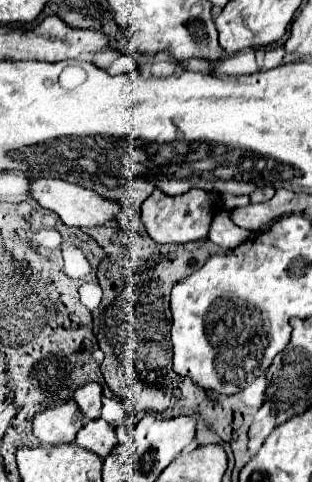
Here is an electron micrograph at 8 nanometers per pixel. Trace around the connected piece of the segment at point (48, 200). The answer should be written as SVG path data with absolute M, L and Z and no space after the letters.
M49 178L31 180L31 196L39 202L39 206L55 212L63 224L77 226L77 228L105 226L121 210L119 202L99 196L95 190L87 190L87 188L79 186L79 184L69 184L65 180L57 180L57 178L53 178L53 180L49 180Z

